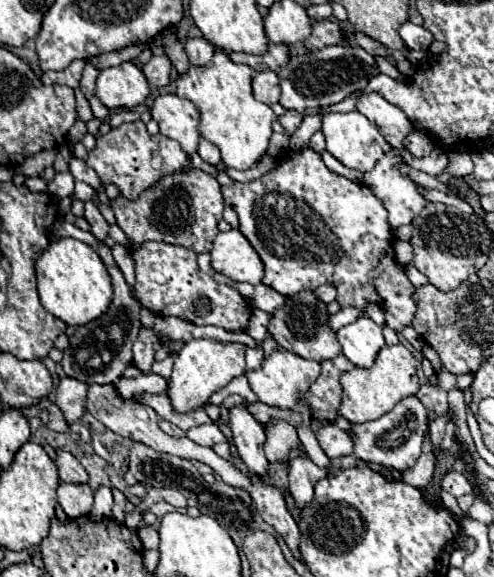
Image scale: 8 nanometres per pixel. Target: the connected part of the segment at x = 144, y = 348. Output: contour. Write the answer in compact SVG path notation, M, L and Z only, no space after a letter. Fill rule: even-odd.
M142 328L142 332L138 334L138 338L136 338L136 342L134 342L134 364L136 364L144 374L148 374L150 368L152 368L152 364L154 364L154 354L156 354L156 350L160 348L158 340L162 340L160 334Z

